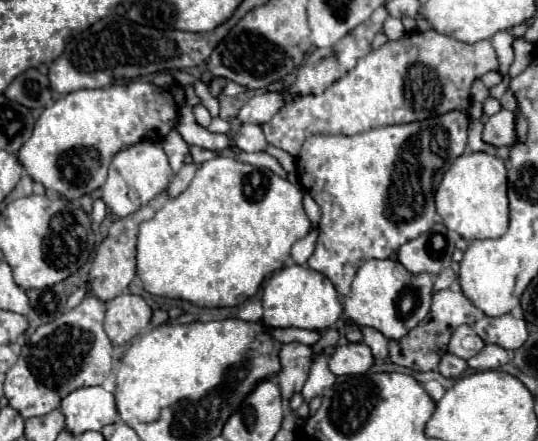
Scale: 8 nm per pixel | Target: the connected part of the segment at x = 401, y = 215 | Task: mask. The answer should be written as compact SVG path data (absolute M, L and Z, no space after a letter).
M445 113L441 123L435 119L415 121L405 125L375 127L353 137L311 135L305 139L295 165L303 189L317 201L321 209L319 239L315 253L309 257L309 267L323 273L341 297L349 293L351 279L367 259L389 259L397 249L427 233L435 223L435 189L445 169L465 151L469 117L465 113Z

